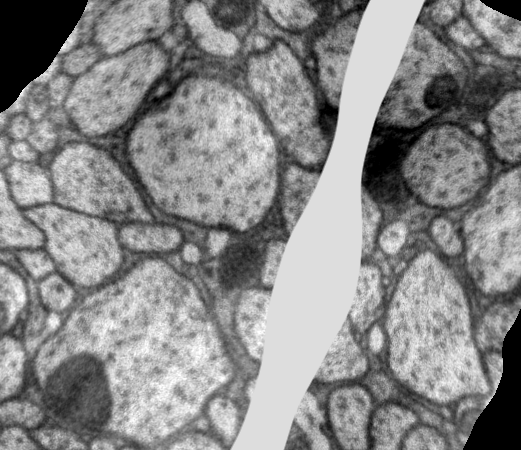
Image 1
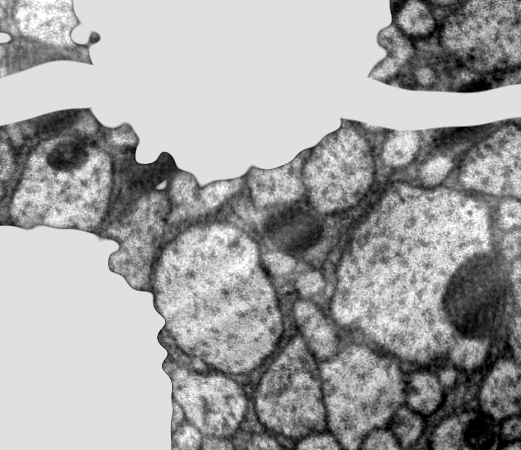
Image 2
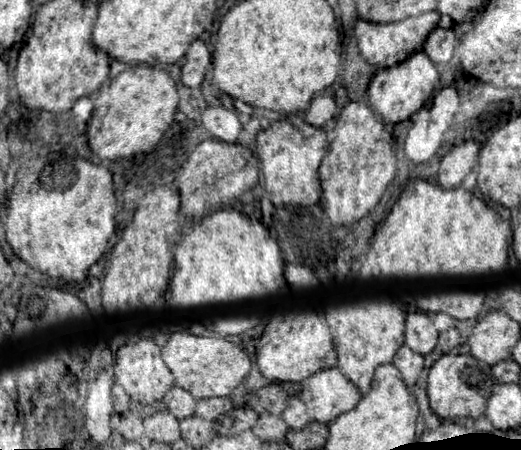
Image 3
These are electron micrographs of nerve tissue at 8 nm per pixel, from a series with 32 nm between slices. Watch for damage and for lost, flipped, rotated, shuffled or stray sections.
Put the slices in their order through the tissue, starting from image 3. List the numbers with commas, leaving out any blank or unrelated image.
3, 1, 2

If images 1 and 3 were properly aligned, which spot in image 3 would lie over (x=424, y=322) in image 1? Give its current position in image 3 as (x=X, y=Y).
(x=272, y=57)

